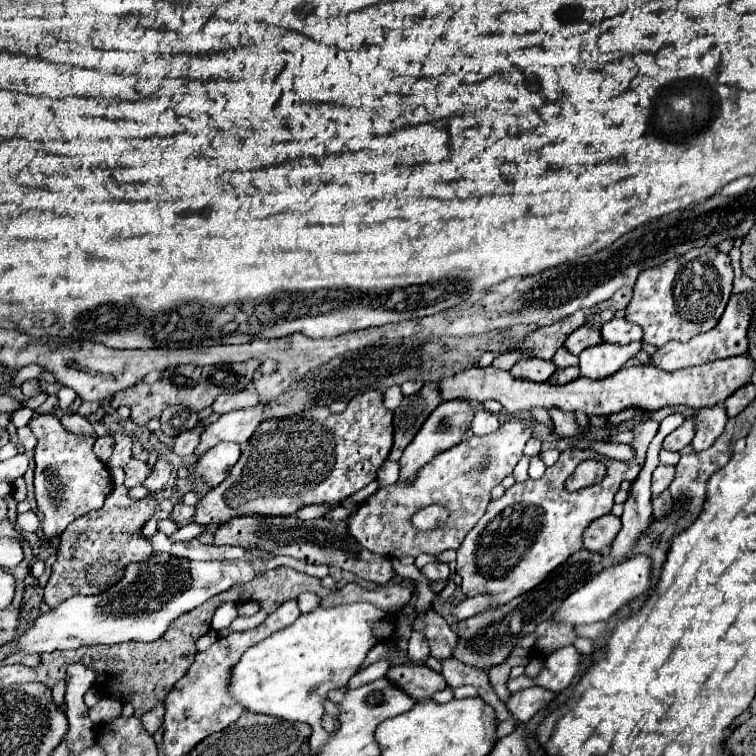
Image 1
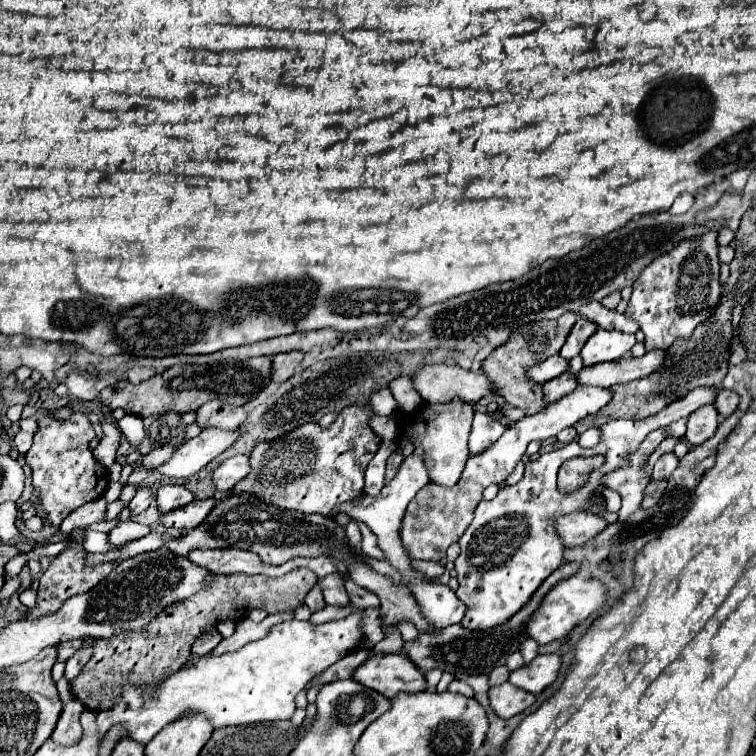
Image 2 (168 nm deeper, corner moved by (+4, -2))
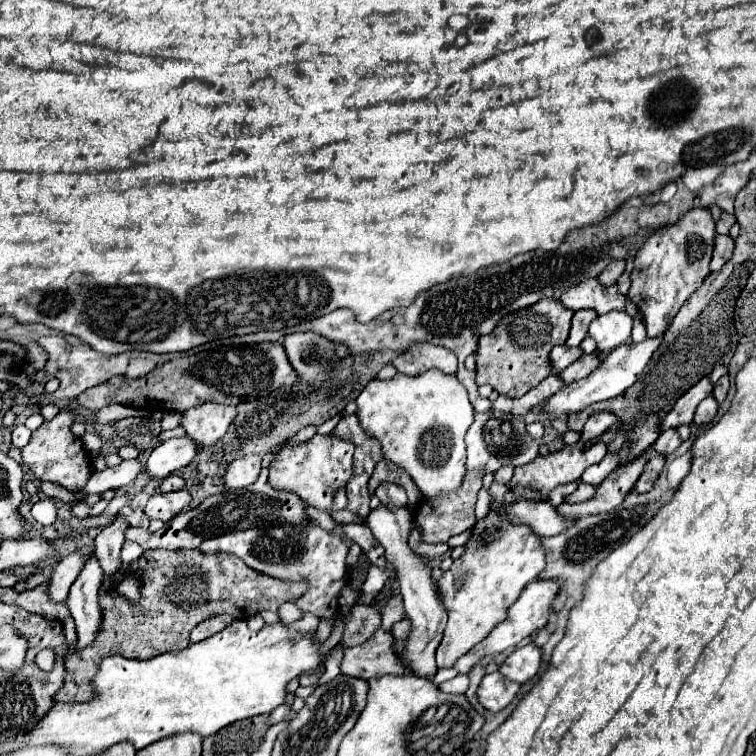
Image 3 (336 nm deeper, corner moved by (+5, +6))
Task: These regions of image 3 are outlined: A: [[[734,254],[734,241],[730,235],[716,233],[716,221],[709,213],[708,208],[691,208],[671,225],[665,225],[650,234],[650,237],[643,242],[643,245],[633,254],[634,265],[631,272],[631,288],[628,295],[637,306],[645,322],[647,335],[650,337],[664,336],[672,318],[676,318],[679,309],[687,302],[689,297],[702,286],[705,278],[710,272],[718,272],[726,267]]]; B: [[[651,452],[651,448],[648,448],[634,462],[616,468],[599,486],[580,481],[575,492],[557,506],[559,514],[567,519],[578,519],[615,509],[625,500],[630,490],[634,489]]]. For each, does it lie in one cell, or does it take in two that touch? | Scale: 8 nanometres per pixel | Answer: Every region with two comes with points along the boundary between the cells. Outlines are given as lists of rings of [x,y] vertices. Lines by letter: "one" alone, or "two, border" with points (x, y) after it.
A: two, border (716, 233), (713, 236), (713, 247), (708, 266), (710, 271)
B: two, border (596, 486), (589, 498), (580, 502), (566, 501)

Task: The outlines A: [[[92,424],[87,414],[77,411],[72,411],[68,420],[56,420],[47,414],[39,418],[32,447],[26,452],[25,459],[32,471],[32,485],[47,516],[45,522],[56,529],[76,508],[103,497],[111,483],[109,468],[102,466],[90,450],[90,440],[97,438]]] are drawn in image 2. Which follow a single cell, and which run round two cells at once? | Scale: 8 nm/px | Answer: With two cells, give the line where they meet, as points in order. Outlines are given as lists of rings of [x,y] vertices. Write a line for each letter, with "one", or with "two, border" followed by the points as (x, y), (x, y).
A: one

